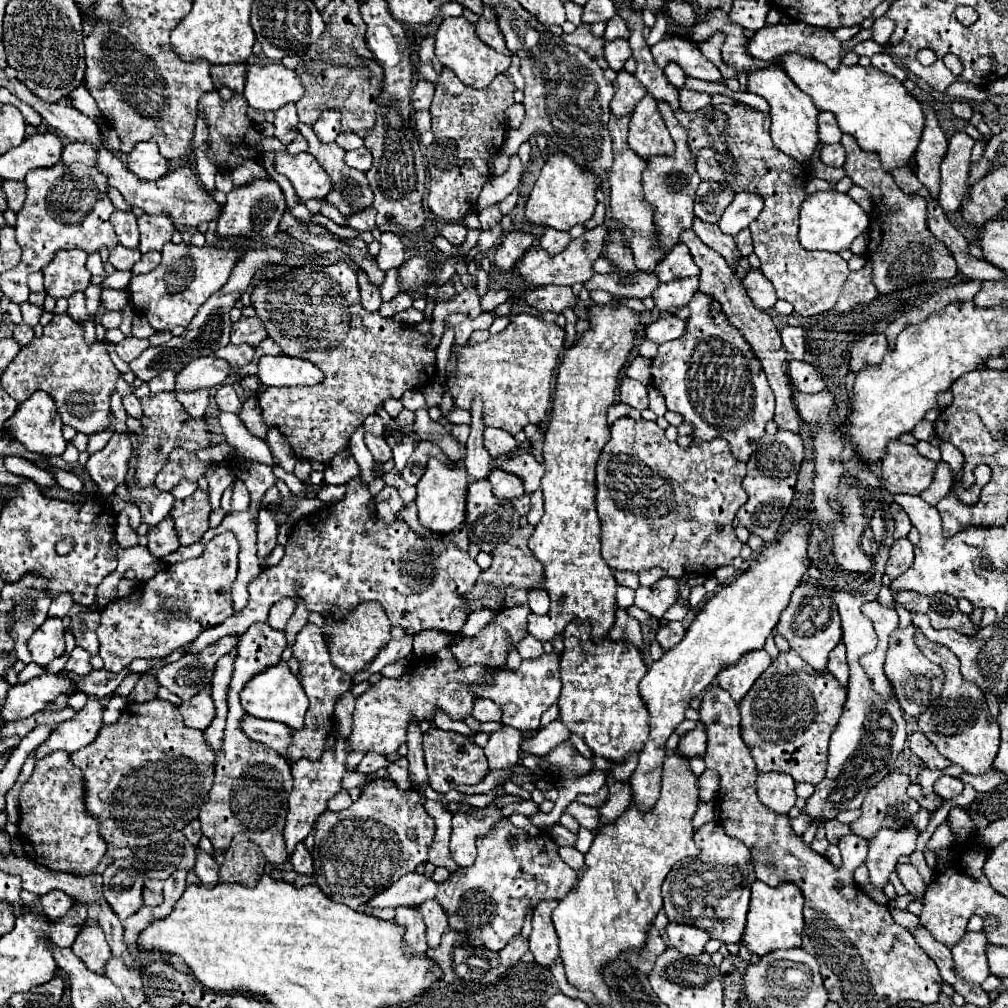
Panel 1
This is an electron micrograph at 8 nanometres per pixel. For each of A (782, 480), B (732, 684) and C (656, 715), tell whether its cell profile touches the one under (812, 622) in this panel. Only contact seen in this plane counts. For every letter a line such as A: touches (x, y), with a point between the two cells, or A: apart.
A: apart
B: apart
C: touches (788, 602)

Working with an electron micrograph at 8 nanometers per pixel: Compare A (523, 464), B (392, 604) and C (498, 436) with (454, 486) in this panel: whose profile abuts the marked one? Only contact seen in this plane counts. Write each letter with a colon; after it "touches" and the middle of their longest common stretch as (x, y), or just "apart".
A: apart
B: touches (447, 533)
C: apart

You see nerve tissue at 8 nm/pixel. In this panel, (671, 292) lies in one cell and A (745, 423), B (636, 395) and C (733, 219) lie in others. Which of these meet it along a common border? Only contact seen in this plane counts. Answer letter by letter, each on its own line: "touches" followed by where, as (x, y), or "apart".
A: touches (692, 296)
B: apart
C: apart

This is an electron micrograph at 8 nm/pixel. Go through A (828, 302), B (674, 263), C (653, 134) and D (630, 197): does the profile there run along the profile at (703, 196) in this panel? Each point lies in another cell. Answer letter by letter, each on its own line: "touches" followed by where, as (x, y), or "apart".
A: touches (720, 185)
B: apart
C: apart
D: apart

